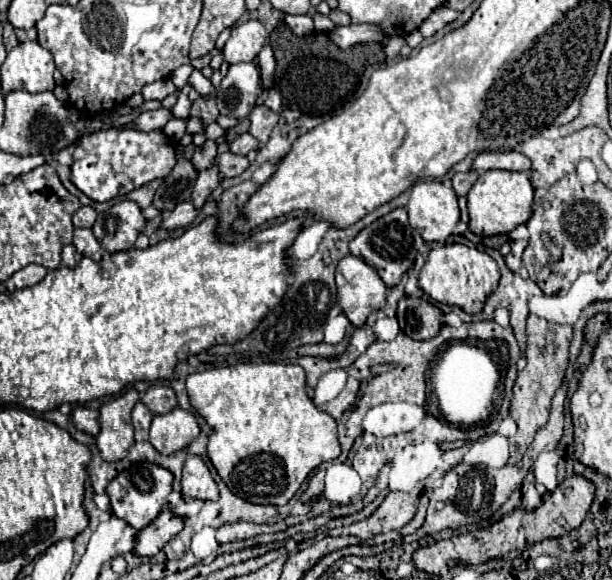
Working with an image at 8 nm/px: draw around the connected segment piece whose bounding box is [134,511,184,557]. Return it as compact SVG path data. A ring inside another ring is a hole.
M162 511L154 523L146 525L138 531L138 539L134 545L136 557L154 557L174 535L178 535L184 527L184 521L170 511Z

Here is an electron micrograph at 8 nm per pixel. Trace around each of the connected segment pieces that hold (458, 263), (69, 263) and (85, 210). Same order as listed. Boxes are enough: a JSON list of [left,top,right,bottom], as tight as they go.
[[418,243,500,313],[62,245,82,267],[72,207,96,227]]

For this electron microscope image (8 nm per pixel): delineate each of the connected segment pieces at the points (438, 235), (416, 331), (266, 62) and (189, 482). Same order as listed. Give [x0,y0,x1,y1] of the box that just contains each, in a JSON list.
[[406,181,458,241],[398,297,442,339],[258,45,276,88],[182,455,218,501]]

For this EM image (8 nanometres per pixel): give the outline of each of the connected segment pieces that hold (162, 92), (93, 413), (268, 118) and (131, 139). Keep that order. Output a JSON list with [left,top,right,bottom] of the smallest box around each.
[[142,77,176,101],[72,407,100,435],[248,105,280,145],[70,129,176,201]]

